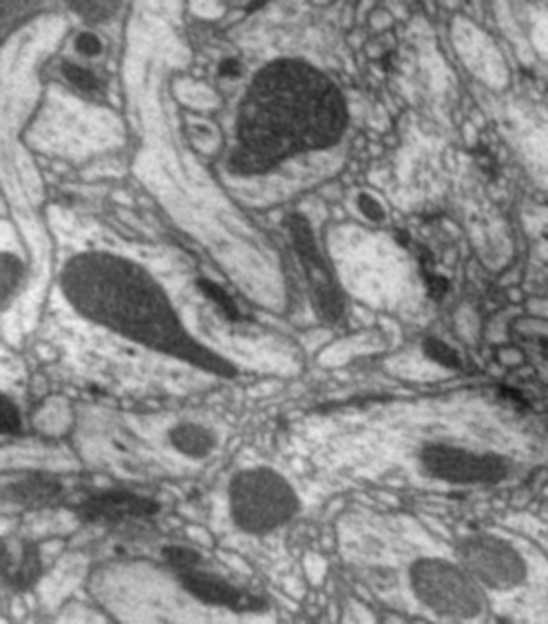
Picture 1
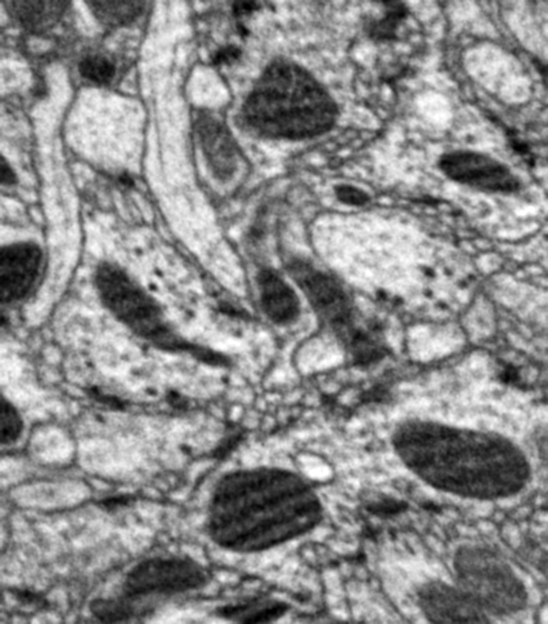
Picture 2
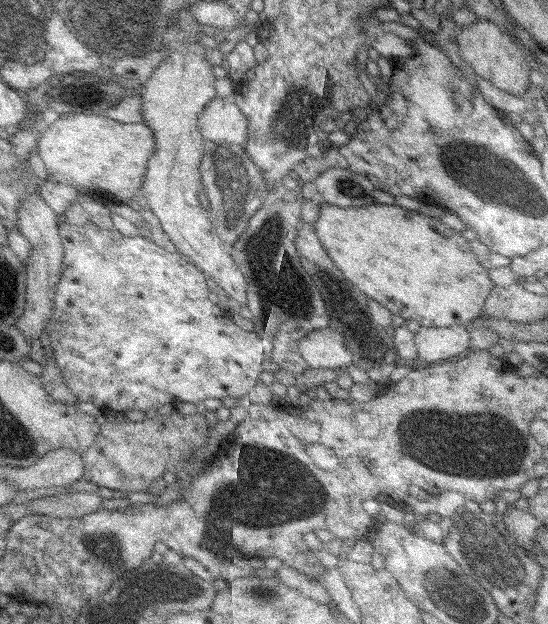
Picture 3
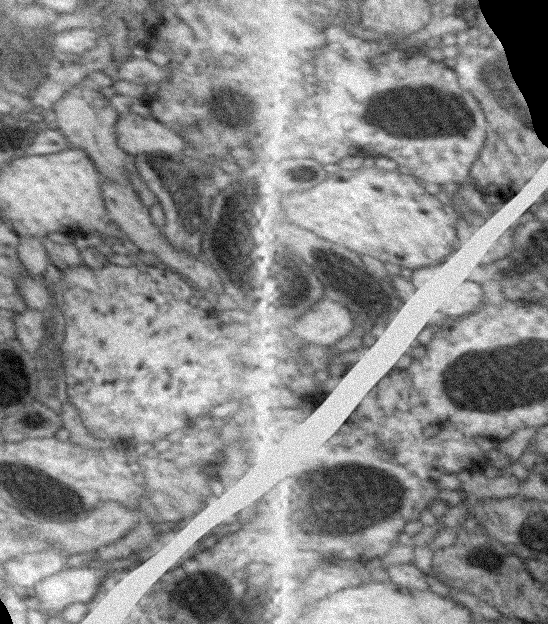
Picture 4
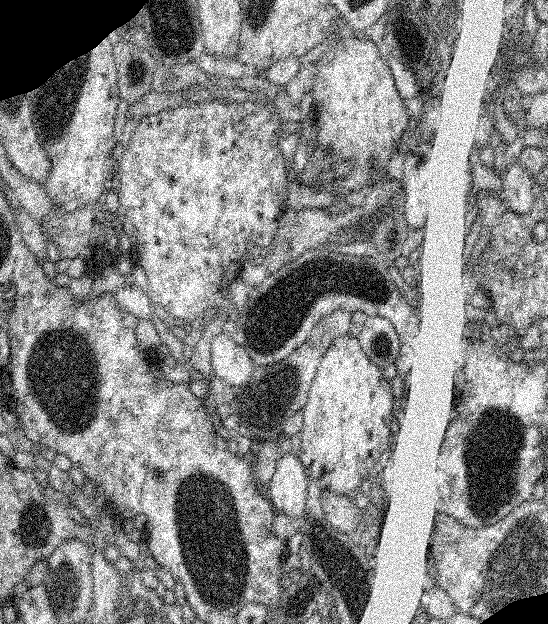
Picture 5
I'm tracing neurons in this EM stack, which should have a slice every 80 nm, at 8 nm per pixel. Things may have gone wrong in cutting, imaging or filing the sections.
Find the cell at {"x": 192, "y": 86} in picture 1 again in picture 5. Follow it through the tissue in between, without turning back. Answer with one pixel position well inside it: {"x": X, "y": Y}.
{"x": 422, "y": 172}

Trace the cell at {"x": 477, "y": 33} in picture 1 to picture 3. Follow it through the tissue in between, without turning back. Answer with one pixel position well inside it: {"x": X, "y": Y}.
{"x": 491, "y": 55}

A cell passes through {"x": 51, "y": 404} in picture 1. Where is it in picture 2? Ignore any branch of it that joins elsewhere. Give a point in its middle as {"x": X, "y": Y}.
{"x": 55, "y": 447}

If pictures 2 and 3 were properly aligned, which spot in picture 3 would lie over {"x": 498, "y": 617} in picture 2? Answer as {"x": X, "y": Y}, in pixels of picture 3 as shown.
{"x": 502, "y": 595}

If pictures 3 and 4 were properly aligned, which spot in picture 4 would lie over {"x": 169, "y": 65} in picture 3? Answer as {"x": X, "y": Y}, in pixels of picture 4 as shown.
{"x": 62, "y": 97}

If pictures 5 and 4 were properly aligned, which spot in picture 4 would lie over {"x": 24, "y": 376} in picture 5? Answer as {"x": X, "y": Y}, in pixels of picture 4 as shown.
{"x": 339, "y": 535}

